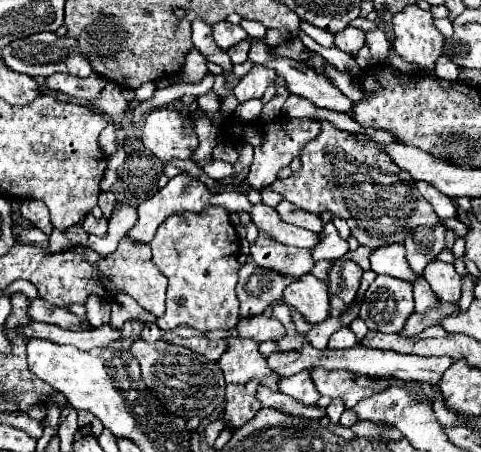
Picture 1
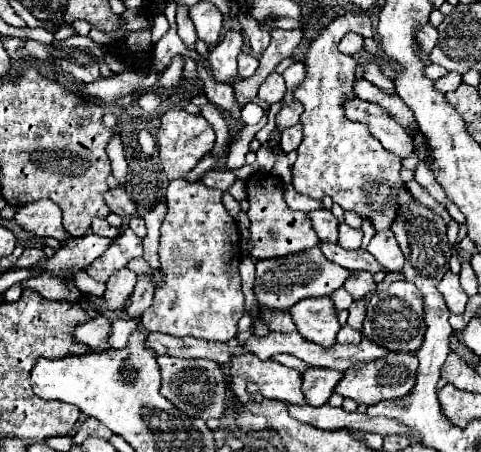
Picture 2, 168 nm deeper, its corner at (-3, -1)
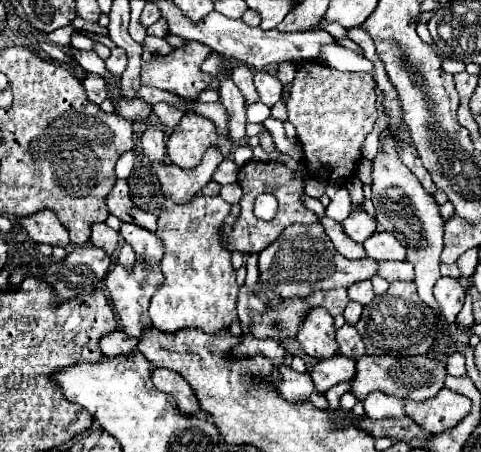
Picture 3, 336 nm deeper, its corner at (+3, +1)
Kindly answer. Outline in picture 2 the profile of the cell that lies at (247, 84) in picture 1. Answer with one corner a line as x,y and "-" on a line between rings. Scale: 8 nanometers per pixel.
272,72
268,76
268,80
262,84
262,88
258,90
258,98
266,100
270,104
280,102
284,98
284,94
286,94
286,84
284,84
282,74
278,74
278,72

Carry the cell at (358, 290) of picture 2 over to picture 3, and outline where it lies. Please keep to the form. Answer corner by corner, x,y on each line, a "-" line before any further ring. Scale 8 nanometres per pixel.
370,280
354,282
352,286
348,286
348,296
350,296
350,300
354,300
354,302
368,304
368,302
374,298
374,292
372,292
372,284
370,284

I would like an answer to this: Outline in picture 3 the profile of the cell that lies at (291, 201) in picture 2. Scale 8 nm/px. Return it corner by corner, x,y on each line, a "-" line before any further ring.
328,184
326,194
330,196
330,204
326,206
326,216
332,216
336,222
342,222
346,218
346,214
350,214
350,210
354,208
352,202
350,202
346,186

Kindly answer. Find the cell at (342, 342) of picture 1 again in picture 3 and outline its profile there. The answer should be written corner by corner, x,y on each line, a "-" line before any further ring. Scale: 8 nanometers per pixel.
344,324
342,328
336,330
336,342
340,346
338,354
342,354
346,358
360,358
366,354
364,342
352,324

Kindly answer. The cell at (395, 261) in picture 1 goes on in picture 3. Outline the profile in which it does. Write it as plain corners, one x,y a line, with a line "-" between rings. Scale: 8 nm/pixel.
376,232
364,240
366,258
372,260
404,260
406,250
404,246
388,232

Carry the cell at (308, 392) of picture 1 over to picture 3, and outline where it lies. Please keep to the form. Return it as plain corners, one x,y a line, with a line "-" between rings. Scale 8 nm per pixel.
332,356
328,360
320,360
314,370
310,372
310,378
316,386
316,390
320,390
320,394
326,394
332,386
340,384
340,382
348,382
354,376
354,360
346,358
346,356

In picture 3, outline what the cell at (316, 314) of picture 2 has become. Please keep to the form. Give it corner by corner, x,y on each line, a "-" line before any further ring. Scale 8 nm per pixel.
312,308
302,316
300,330
298,330
298,342
302,350
312,358
330,358
338,352
338,344
334,340
334,322
328,310
324,308

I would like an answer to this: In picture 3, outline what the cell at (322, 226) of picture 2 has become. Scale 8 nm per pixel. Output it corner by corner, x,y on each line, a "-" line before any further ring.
322,218
320,224
324,226
324,232
328,234
330,242
336,246
336,250
338,250
342,256
346,256
346,258
364,258
364,248
362,248
362,244
352,242
352,240
344,234
344,230
342,230
342,226
340,226
338,222
334,222
332,218

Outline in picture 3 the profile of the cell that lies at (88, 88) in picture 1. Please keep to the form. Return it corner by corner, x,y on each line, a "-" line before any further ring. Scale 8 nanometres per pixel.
186,42
186,46
176,48
172,54
168,56
152,56
148,62
142,64
142,72
140,72
140,84
144,86
154,86
166,92
172,92
176,96
188,98
188,100
196,100
196,96
210,84
212,76
204,74
200,70
200,64
210,56
210,48
206,48
200,42

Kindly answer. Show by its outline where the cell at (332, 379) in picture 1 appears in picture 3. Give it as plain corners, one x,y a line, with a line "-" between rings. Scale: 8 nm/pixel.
368,356
356,360
356,374
350,382
350,392
364,402
370,392
384,392
406,400
424,400
432,398
444,386
446,368
442,362
430,360
426,356
412,356
412,358
396,358
396,356

